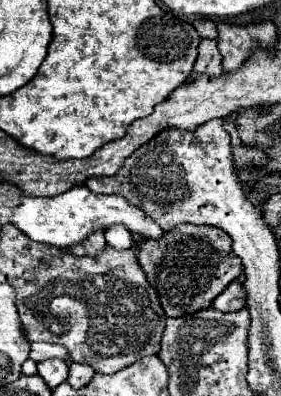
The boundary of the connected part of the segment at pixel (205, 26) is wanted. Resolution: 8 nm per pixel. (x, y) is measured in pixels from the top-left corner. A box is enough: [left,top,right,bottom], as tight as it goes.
[194,18,218,40]

